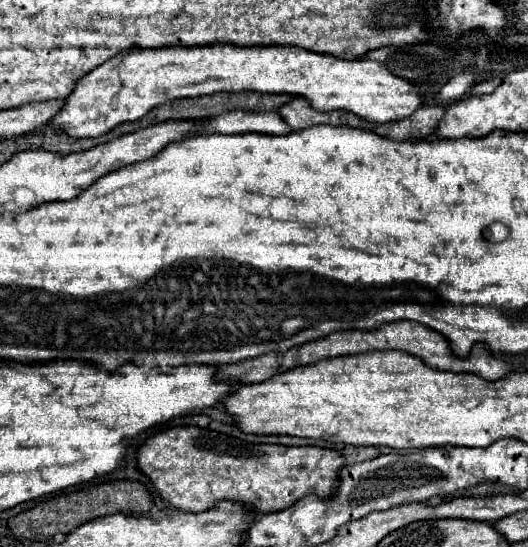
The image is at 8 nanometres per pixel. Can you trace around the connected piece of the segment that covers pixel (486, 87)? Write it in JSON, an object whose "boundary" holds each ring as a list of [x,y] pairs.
{"boundary":[[[489,79],[489,81],[483,81],[483,83],[477,83],[473,85],[473,89],[469,91],[471,95],[481,95],[481,93],[491,93],[497,89],[497,85],[501,83],[501,79]]]}

